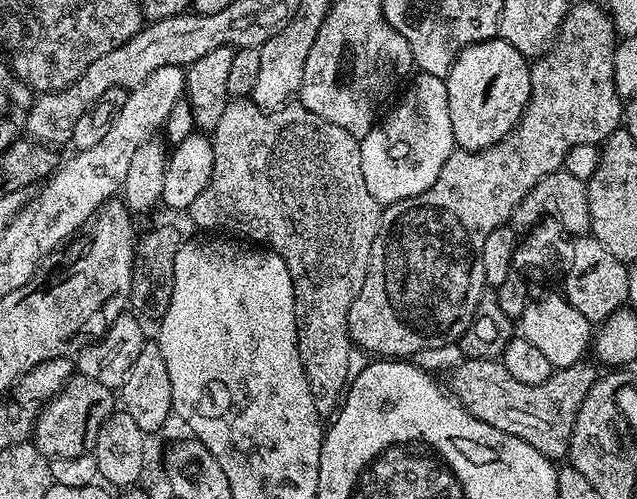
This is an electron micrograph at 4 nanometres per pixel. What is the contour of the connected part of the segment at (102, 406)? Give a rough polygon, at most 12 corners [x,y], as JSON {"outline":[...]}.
{"outline":[[74,375],[45,404],[44,457],[92,453],[115,393]]}

